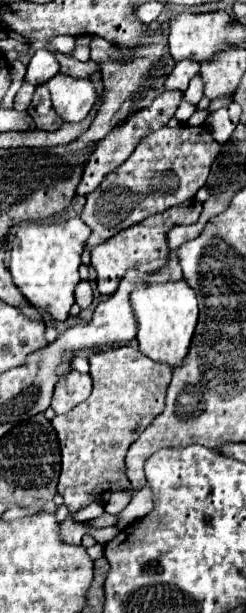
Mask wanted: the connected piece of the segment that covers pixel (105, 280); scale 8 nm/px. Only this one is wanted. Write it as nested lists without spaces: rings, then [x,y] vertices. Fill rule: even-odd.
[[[191,200],[187,204],[179,204],[173,206],[169,210],[165,210],[163,214],[153,214],[145,220],[141,220],[139,224],[133,224],[127,230],[121,230],[119,234],[115,234],[113,238],[97,244],[91,248],[91,266],[97,272],[97,290],[101,294],[115,294],[119,280],[123,278],[123,274],[127,272],[127,268],[139,268],[147,274],[159,270],[165,262],[167,262],[167,244],[165,244],[165,236],[169,232],[169,228],[177,226],[177,224],[193,224],[197,222],[199,214],[201,214],[203,204],[199,200]]]

